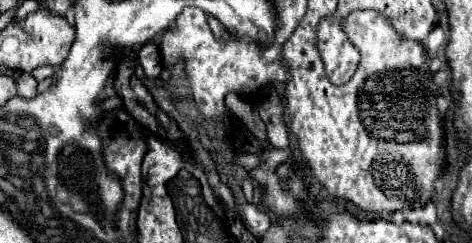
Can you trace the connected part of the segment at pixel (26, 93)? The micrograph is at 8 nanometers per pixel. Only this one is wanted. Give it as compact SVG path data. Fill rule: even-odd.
M22 73L16 81L16 89L18 89L18 95L20 97L26 97L26 99L32 99L36 97L36 85L38 81L30 75L30 73Z

